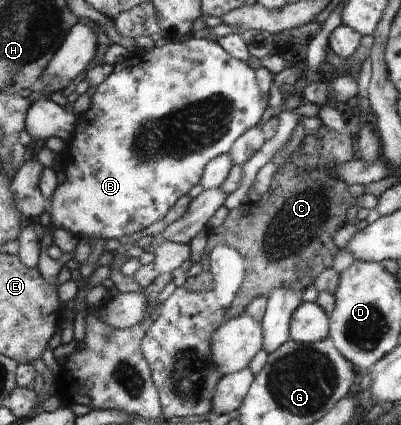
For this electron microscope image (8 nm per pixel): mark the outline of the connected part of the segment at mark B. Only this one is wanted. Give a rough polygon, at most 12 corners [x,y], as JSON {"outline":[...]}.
{"outline":[[213,39],[138,49],[77,117],[46,225],[161,220],[265,108]]}

